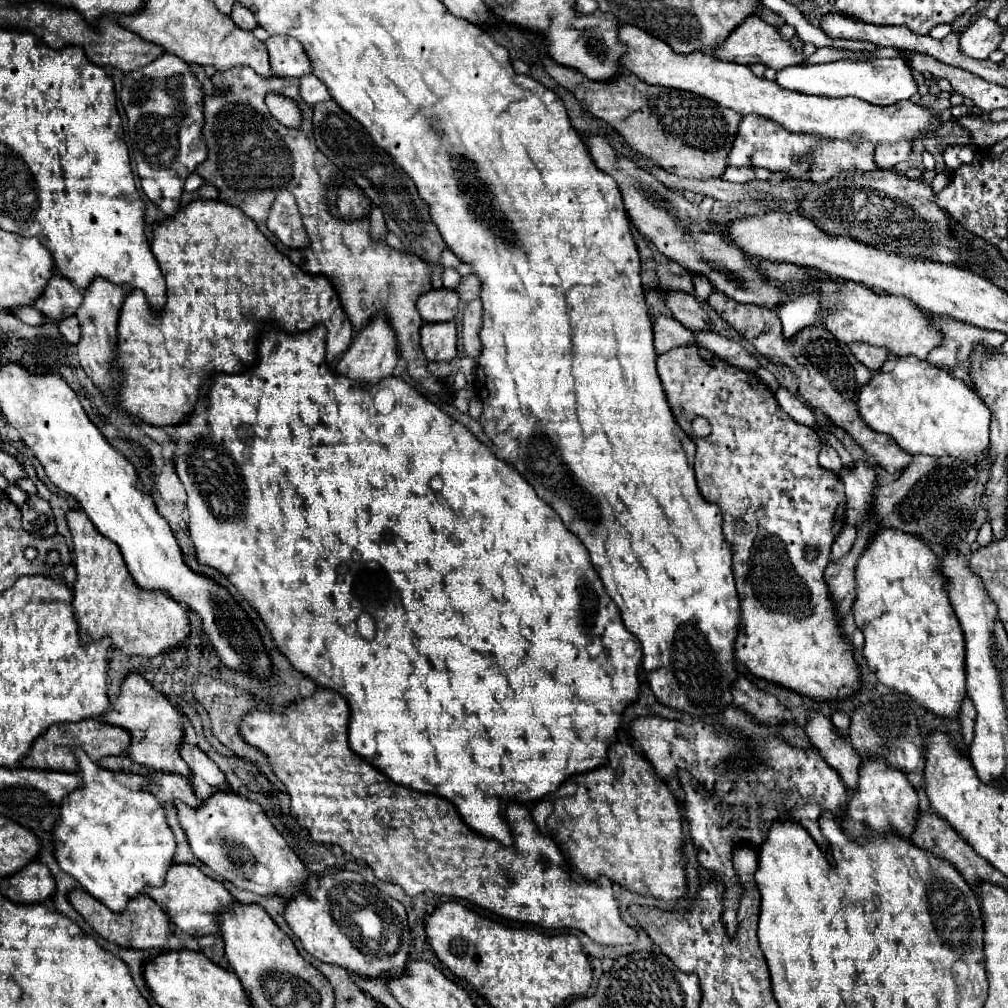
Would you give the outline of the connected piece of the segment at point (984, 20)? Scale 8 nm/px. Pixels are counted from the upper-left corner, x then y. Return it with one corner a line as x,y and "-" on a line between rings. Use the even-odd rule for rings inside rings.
981,15
973,21
959,37
959,51
971,59
987,59
991,51
999,47
1003,39
1003,31
997,21

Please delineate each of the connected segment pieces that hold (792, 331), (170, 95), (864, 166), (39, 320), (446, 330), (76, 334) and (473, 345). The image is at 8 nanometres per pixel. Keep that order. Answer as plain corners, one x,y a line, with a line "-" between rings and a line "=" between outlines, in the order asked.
791,293
777,309
777,315
783,323
783,337
793,339
799,329
807,325
815,325
815,319
819,315
819,303
817,303
817,293
=
165,53
147,67
125,73
119,99
127,113
129,143
141,189
167,217
173,217
181,209
185,179
207,159
207,143
201,135
203,87
185,61
=
827,141
813,153
813,169
807,173
817,185
825,185
833,177
845,173
853,175
857,171
877,171
873,159
875,143
863,141
859,147
851,147
849,141
=
21,307
15,309
15,315
27,325
43,325
43,315
35,307
=
455,323
423,325
421,347
429,361
453,361
457,357
457,329
=
69,317
69,319
59,321
59,329
61,329
61,335
63,335
69,343
73,343
73,345
79,343
79,339
81,339
81,327
79,327
77,317
=
479,299
467,303
463,311
463,347
471,359
477,359
481,353
481,341
479,341
481,313
483,313
483,307

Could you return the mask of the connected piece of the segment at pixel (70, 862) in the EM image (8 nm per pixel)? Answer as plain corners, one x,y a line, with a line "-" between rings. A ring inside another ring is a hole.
75,749
75,759
81,787
61,801
61,817
51,831
53,855
59,867
87,893
109,909
121,911
129,897
145,891
147,885
163,883
169,865
173,865
175,837
159,801
141,789
141,775
101,769
83,749

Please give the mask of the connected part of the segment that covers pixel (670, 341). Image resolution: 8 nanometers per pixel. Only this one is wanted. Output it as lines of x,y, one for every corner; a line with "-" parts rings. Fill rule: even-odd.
657,317
653,323
655,331
655,351
663,355
665,351
671,351
675,347
687,347
695,345
695,333
687,327
683,327
679,321
673,317

